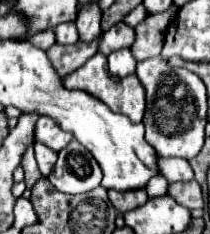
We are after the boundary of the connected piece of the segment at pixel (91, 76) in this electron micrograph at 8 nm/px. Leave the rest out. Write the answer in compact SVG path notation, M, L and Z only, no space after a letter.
M97 52L95 56L91 56L85 66L73 70L71 74L67 74L63 78L63 84L67 88L79 88L79 90L87 90L89 94L93 94L95 98L103 100L113 112L125 114L131 122L141 122L143 112L145 112L145 88L141 86L139 78L135 74L125 76L125 78L117 78L117 76L109 76L107 70L107 56L103 56L101 52Z

